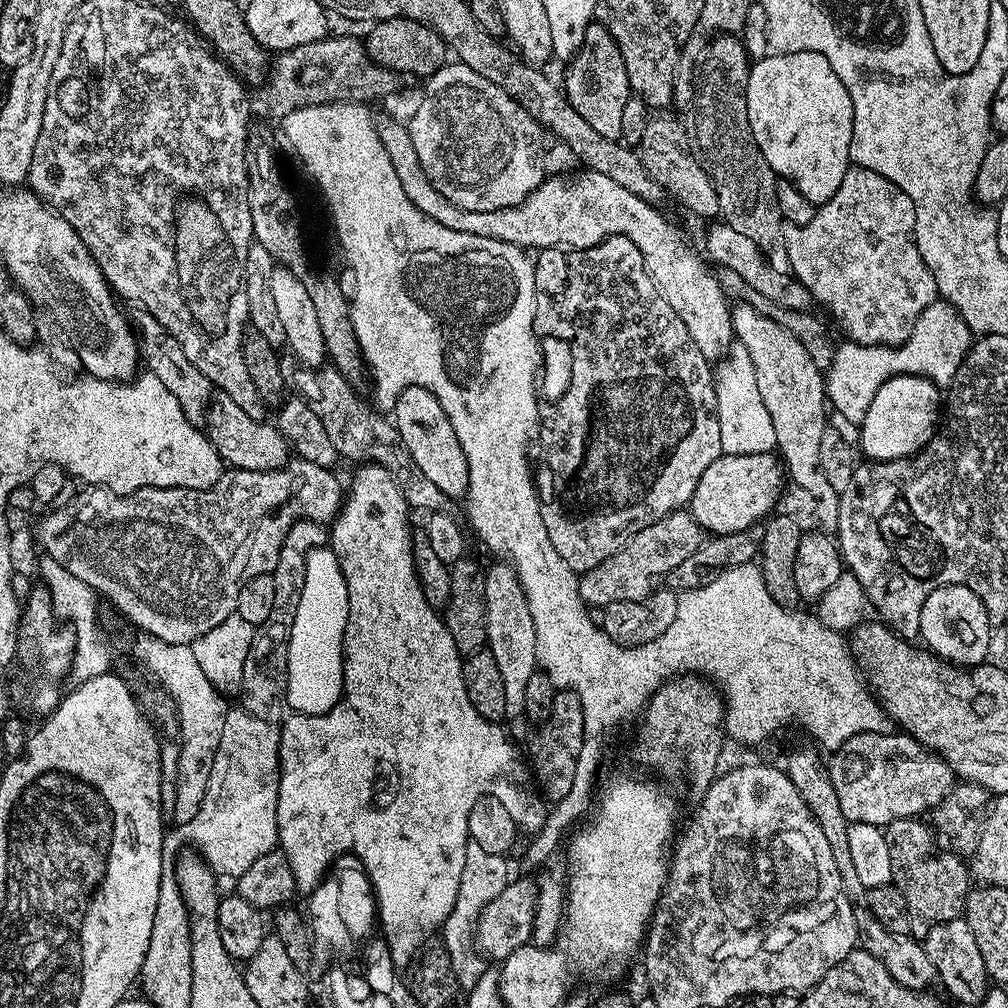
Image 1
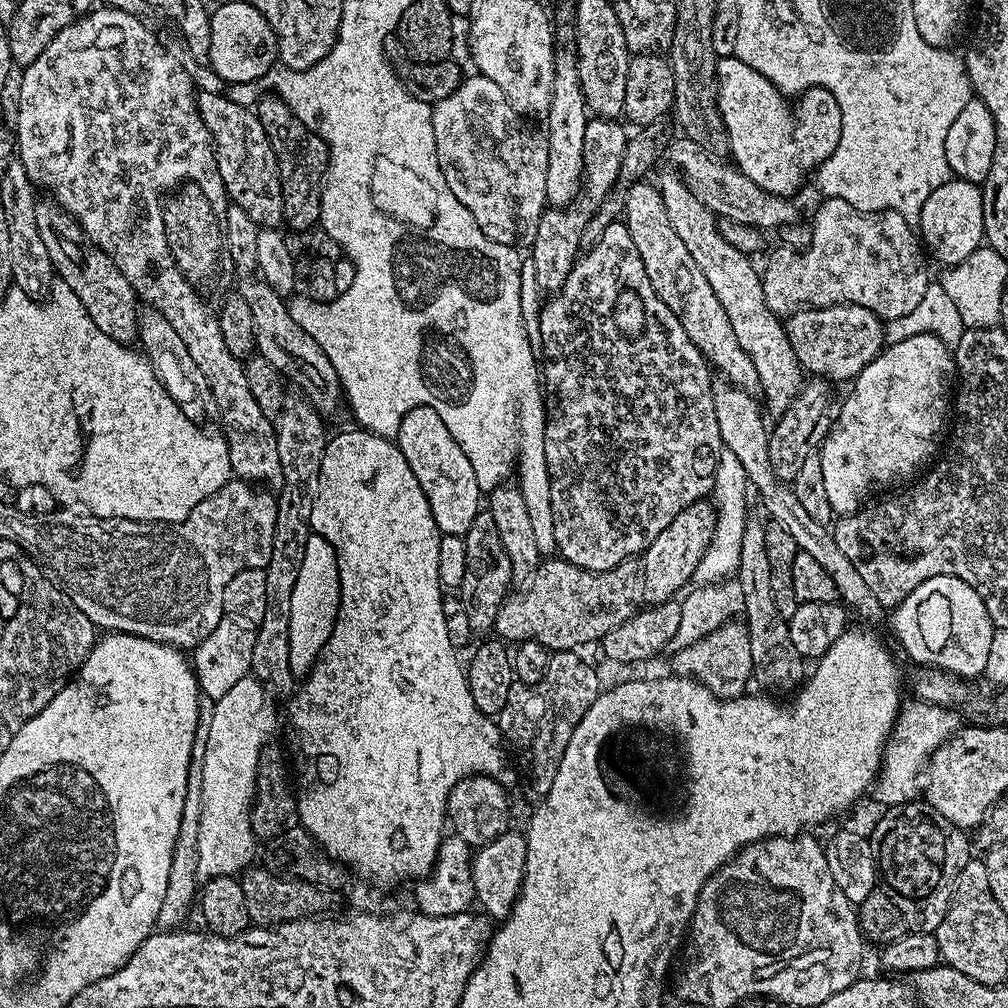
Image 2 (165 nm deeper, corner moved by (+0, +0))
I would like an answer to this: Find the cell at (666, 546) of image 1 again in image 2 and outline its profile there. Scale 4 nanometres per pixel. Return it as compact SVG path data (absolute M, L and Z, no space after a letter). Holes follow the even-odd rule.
M548 558L537 567L536 573L518 593L509 595L498 610L494 632L501 641L536 640L553 652L583 649L583 644L603 641L604 634L626 622L634 611L633 605L604 604L611 592L637 595L638 564L635 559L624 560L608 572L591 572L559 558ZM624 576L624 580L620 580ZM636 580L636 584L635 584Z

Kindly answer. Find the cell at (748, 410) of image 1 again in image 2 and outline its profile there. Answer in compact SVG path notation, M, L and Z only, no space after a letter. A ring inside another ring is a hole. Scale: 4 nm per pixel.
M721 451L714 486L710 493L713 499L716 498L714 499L714 507L717 511L716 529L706 554L702 554L702 562L698 562L696 567L693 581L697 585L723 583L738 572L742 554L742 530L746 530L746 518L750 511L748 492L750 496L748 475L742 468L742 462L733 452Z

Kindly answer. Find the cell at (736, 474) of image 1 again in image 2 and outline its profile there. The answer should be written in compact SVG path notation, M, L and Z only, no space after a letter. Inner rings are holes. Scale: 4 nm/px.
M707 499L686 506L686 510L682 510L678 518L674 518L674 522L670 522L670 526L666 526L666 530L662 530L662 534L658 534L658 538L654 538L652 545L642 553L642 596L644 592L649 605L673 599L676 591L693 579L698 562L702 562L702 554L706 554L714 538L716 514L715 507Z

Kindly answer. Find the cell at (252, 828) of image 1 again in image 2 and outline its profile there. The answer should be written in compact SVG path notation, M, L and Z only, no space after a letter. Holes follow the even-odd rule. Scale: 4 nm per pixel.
M249 675L246 678L242 678L240 682L230 689L227 694L222 694L222 698L218 698L212 705L212 713L207 713L206 726L208 722L208 733L203 733L202 743L204 746L204 757L202 758L202 818L200 819L200 825L198 826L198 868L197 873L201 877L211 878L213 876L236 876L244 872L246 868L253 863L252 855L257 855L258 837L254 831L254 825L252 822L252 810L254 807L254 799L256 795L256 774L260 768L260 757L265 753L265 750L269 747L268 739L272 736L272 727L276 724L276 712L272 709L272 704L268 701L269 693L266 691L263 684L256 679L255 676Z

